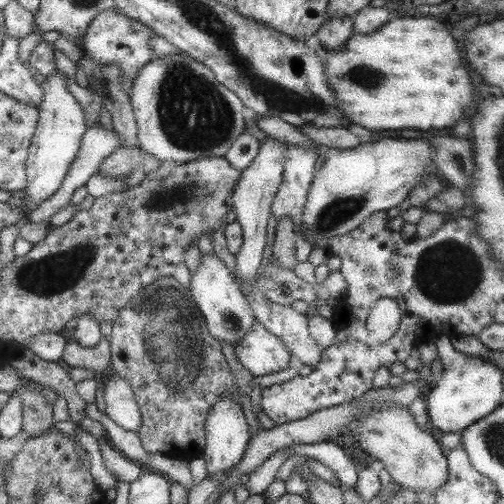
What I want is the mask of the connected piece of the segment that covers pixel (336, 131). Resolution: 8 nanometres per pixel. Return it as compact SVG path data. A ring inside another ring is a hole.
M296 126L300 132L303 132L310 140L326 146L330 151L353 149L362 144L358 137L352 136L348 128L344 127L314 127L314 126Z

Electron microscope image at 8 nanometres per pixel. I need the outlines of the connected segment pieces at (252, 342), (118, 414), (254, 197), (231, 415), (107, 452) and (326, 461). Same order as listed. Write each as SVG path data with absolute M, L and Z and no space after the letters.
M258 321L251 332L234 346L238 362L254 377L285 369L292 358L283 342Z
M116 372L105 379L107 414L124 430L137 432L141 425L141 414L131 384Z
M268 138L261 143L259 153L252 164L242 171L243 180L235 188L233 211L236 214L236 220L243 227L243 246L235 254L235 274L245 284L257 282L256 274L262 264L262 254L266 246L266 225L270 220L271 205L274 204L279 188L283 185L286 158L286 143L276 143L276 139Z
M223 396L211 410L207 418L207 446L203 457L206 463L207 476L223 476L236 469L243 461L244 453L251 442L251 429L240 403L234 398Z
M88 417L84 418L84 420L79 423L82 425L84 431L89 432L97 439L102 459L107 470L115 474L118 480L122 482L131 483L138 480L138 477L142 474L140 464L131 461L124 453L116 448L108 432L100 422L94 421Z
M333 439L312 444L297 444L291 446L290 452L309 456L334 472L336 478L345 487L354 487L358 480L358 468L343 449L340 440Z

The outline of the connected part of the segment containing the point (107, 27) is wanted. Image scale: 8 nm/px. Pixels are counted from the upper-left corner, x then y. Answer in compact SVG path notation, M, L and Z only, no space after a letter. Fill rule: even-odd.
M113 8L99 16L92 23L89 33L85 37L83 45L84 54L92 54L102 66L118 64L124 70L124 78L131 85L138 76L140 70L153 59L151 38L154 32L144 23L132 20L124 16L118 8Z

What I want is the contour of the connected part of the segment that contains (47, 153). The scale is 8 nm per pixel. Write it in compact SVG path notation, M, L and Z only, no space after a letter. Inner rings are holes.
M56 72L48 76L43 85L46 91L45 102L41 108L39 130L31 148L27 164L30 185L26 189L24 200L29 201L23 210L27 214L32 209L39 208L43 202L52 200L64 185L72 165L78 160L82 150L83 140L90 130L86 110L80 104L79 98L68 88L68 76L64 72Z

